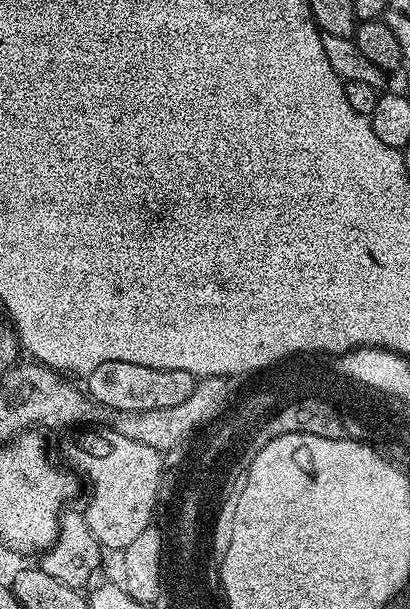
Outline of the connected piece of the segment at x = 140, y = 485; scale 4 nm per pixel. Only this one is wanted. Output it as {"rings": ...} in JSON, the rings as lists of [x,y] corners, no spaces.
{"rings":[[[85,428],[77,438],[77,447],[73,450],[72,469],[89,485],[89,503],[83,506],[85,522],[95,536],[98,546],[103,548],[105,530],[113,530],[113,514],[147,514],[155,512],[157,505],[157,489],[161,486],[162,451],[147,448],[147,444],[138,444],[135,440],[127,440],[117,430],[108,428]]]}

